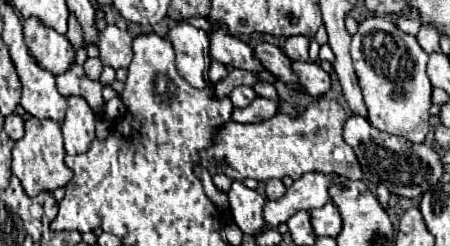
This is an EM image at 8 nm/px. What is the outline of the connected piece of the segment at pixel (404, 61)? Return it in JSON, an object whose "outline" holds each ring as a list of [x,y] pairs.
{"outline":[[[372,16],[360,22],[358,32],[352,36],[350,54],[370,124],[386,134],[404,136],[410,142],[424,142],[424,136],[430,130],[428,108],[432,106],[432,84],[426,76],[428,54],[422,50],[418,40],[400,32],[392,20]]]}

